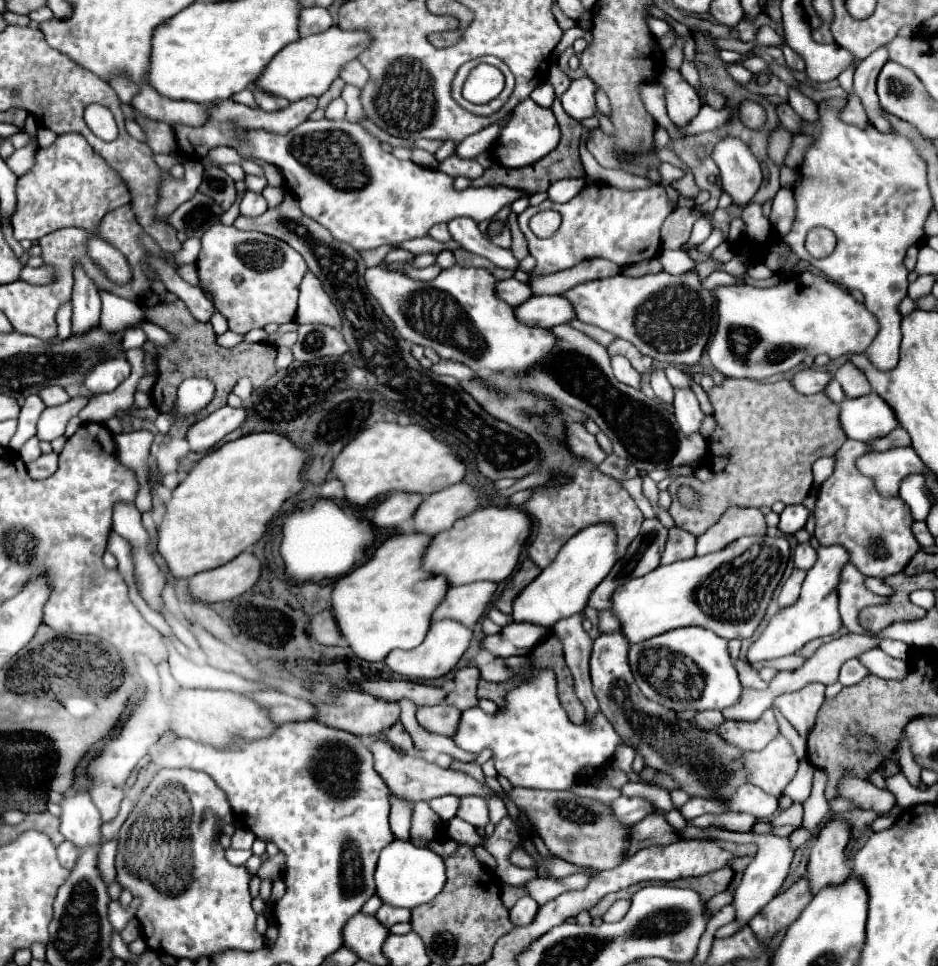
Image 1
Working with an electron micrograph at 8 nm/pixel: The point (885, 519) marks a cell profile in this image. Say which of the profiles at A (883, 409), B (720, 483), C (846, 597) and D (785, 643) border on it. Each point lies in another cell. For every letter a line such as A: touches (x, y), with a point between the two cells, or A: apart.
A: touches (857, 440)
B: touches (840, 448)
C: touches (857, 569)
D: touches (841, 546)

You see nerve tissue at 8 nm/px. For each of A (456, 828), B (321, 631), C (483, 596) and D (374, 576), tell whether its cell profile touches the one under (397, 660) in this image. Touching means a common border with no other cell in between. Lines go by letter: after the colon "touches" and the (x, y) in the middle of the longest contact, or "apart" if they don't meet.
A: apart
B: apart
C: touches (454, 621)
D: touches (411, 649)

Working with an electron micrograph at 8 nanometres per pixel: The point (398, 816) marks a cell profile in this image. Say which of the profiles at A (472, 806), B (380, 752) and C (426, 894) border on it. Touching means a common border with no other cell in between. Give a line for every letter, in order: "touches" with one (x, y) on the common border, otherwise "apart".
A: apart
B: touches (401, 799)
C: touches (402, 839)

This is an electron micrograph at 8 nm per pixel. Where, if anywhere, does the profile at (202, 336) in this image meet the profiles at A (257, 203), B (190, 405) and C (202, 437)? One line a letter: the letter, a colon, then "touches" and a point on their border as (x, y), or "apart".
A: apart
B: touches (202, 377)
C: touches (218, 408)

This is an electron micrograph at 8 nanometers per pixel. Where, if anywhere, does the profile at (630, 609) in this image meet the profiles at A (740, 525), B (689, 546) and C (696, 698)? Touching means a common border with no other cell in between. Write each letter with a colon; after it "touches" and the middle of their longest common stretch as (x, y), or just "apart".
A: touches (728, 544)
B: touches (677, 560)
C: touches (682, 627)

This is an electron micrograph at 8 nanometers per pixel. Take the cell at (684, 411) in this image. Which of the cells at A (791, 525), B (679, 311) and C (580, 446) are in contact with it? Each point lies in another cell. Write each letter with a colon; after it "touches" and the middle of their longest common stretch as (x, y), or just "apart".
A: apart
B: apart
C: apart

